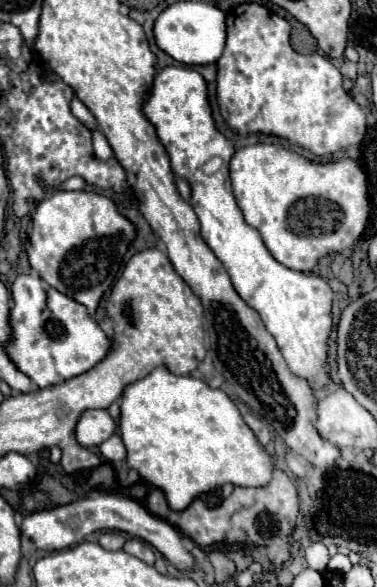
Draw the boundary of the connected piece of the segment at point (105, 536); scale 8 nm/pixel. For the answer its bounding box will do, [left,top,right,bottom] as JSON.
[98,531,126,551]

